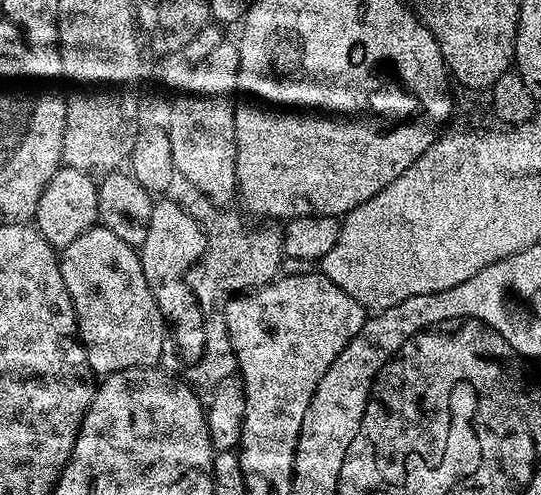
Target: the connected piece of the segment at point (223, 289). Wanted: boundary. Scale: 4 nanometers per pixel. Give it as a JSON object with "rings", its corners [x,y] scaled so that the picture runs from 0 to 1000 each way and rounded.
{"rings":[[[364,398],[359,404],[357,412],[348,412],[346,424],[349,436],[372,457],[379,473],[379,517],[368,529],[357,533],[357,541],[351,543],[346,562],[349,580],[364,602],[364,614],[384,630],[384,636],[379,648],[375,713],[368,721],[368,729],[348,743],[346,772],[366,798],[383,802],[394,792],[397,778],[405,778],[405,770],[414,770],[416,764],[440,756],[438,723],[423,687],[423,671],[416,667],[416,638],[409,630],[410,622],[425,604],[447,592],[466,592],[477,580],[488,580],[492,572],[514,562],[516,549],[521,545],[518,539],[523,509],[519,505],[518,465],[460,467],[458,455],[434,428],[423,426],[431,422],[418,422],[414,416],[397,412],[377,398]]]}

